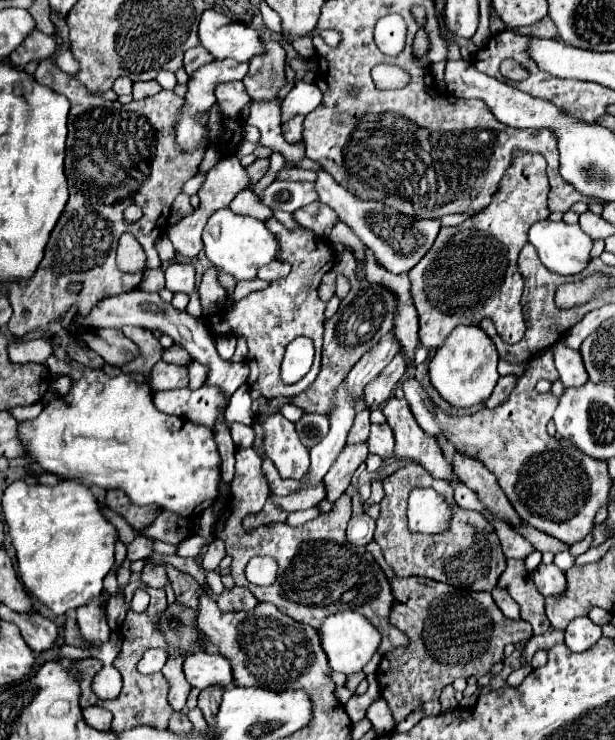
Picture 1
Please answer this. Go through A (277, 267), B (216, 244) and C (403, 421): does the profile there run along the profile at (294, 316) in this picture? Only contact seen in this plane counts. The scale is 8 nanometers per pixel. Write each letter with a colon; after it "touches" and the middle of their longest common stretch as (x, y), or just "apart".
A: touches (284, 275)
B: touches (275, 238)
C: apart

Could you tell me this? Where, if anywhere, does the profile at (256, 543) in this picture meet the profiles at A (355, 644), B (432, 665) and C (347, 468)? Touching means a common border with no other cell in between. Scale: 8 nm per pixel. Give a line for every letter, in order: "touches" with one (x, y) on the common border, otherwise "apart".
A: touches (363, 615)
B: touches (389, 616)
C: touches (339, 497)

